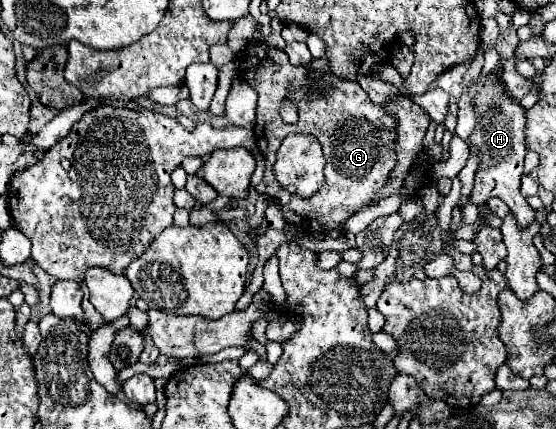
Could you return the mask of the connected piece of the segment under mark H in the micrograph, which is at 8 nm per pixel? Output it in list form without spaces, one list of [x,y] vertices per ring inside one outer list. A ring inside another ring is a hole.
[[[493,69],[487,77],[483,77],[479,95],[473,103],[479,111],[481,125],[471,133],[469,143],[473,143],[479,149],[481,163],[475,173],[475,185],[473,185],[471,199],[476,206],[486,203],[488,197],[503,199],[509,205],[509,209],[517,221],[517,227],[527,229],[535,221],[535,211],[519,191],[521,175],[523,175],[523,157],[527,153],[525,109],[519,105],[519,101],[513,101],[503,93],[503,87],[499,85],[499,79],[497,79],[497,69]]]

